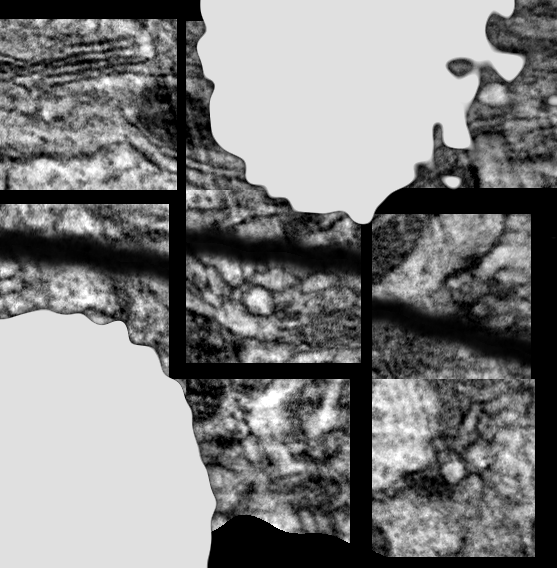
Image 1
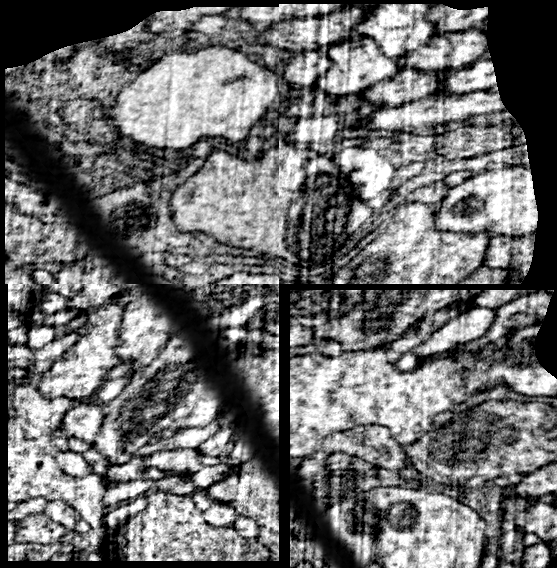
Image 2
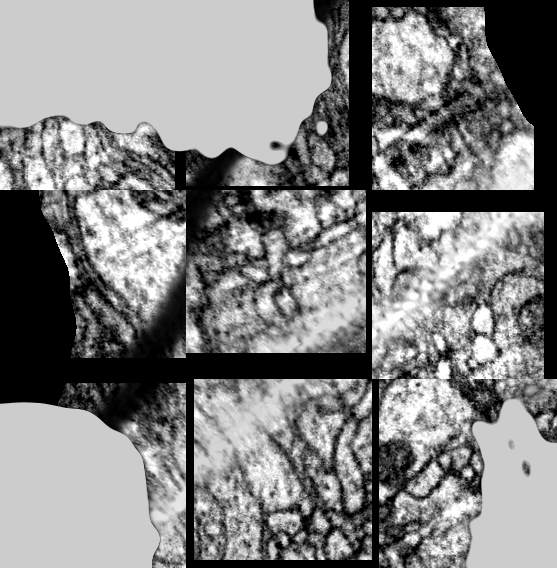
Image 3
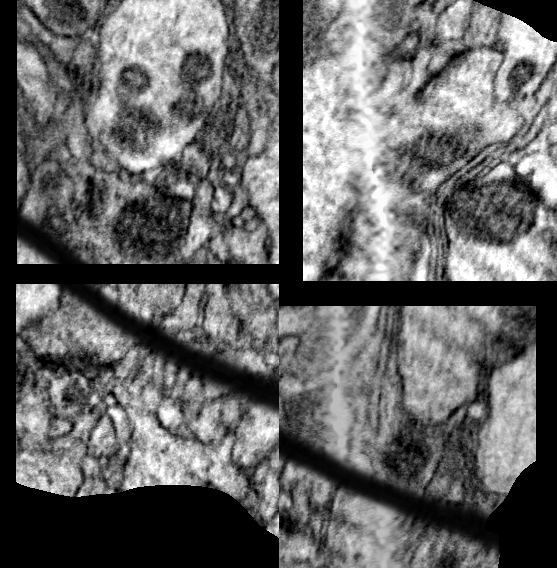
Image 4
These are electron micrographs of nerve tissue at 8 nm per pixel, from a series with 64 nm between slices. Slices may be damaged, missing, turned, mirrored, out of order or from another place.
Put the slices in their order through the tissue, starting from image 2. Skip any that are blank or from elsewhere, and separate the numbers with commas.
2, 4, 1, 3

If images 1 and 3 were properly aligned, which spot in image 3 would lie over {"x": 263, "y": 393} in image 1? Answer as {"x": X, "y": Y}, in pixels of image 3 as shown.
{"x": 420, "y": 223}

